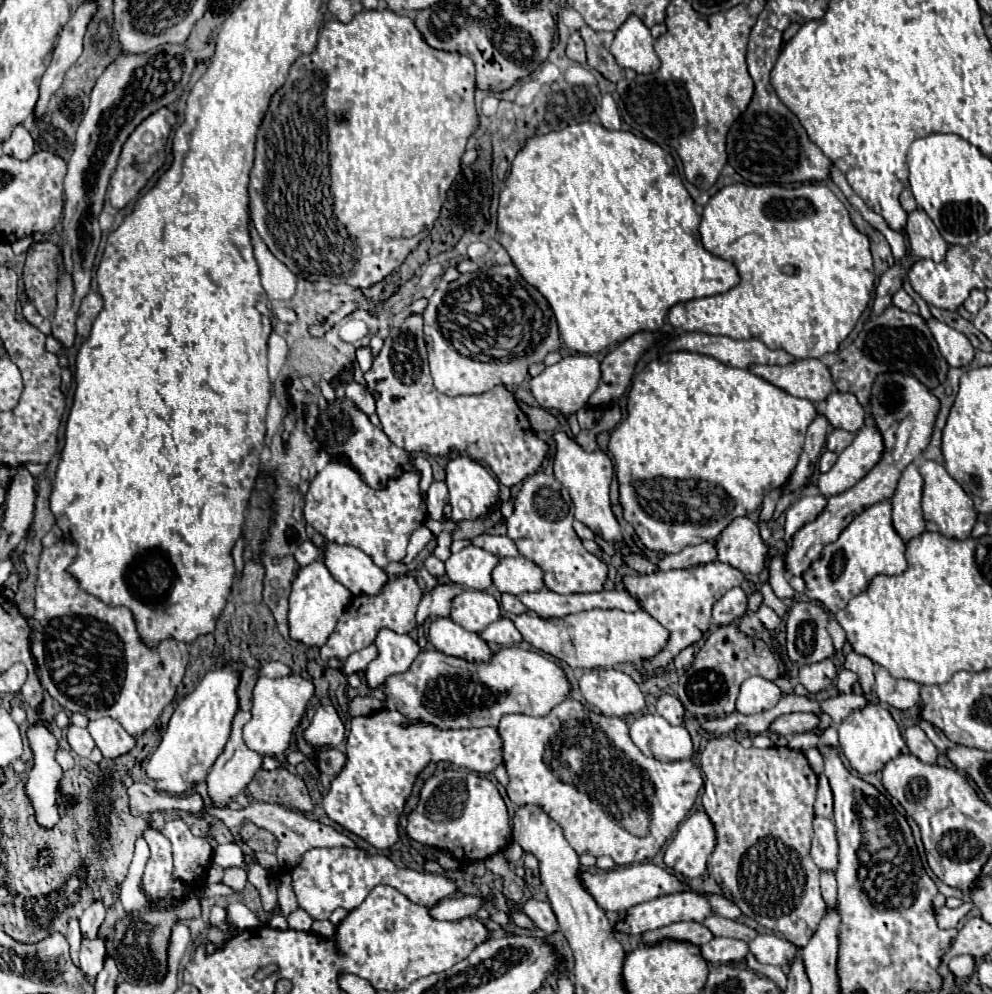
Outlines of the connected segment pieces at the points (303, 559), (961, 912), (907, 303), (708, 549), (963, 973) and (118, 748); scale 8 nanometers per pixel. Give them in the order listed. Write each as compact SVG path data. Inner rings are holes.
M306 540L304 544L300 544L298 546L298 550L294 552L294 560L298 562L298 566L300 568L304 568L304 566L308 566L310 562L314 562L318 558L318 548L310 542L310 540Z
M964 902L962 906L958 908L948 908L948 906L942 906L936 910L936 920L938 920L938 926L940 928L956 928L956 924L972 910L972 902Z
M898 290L898 292L892 296L892 304L894 304L896 308L900 308L900 310L906 310L906 312L914 312L914 314L918 314L918 306L916 306L916 302L914 302L904 290Z
M702 542L696 546L686 546L686 550L680 550L678 554L670 554L664 556L658 562L658 570L672 570L672 568L690 568L696 564L706 564L706 562L714 562L718 558L716 552L716 542Z
M954 956L950 962L948 962L948 966L950 966L950 970L952 970L952 974L956 976L956 978L966 978L966 976L970 976L972 972L974 972L974 968L976 968L976 964L974 964L974 958L972 956Z
M114 718L92 720L88 724L88 732L92 734L102 756L108 760L120 758L136 746L136 740L130 734L126 734L126 730Z

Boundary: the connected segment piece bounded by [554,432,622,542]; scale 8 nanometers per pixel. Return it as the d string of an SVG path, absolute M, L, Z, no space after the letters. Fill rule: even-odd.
M564 432L554 434L556 442L556 458L554 458L554 474L558 482L568 490L572 504L574 504L574 516L582 524L586 524L594 534L604 538L606 542L620 542L622 532L620 526L612 514L610 508L610 480L614 476L614 465L608 454L600 449L594 452L584 452L574 440L570 440Z

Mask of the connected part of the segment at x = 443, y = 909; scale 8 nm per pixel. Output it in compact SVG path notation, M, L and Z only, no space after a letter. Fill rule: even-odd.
M452 896L452 898L444 898L440 900L434 908L430 908L430 916L434 920L462 920L468 916L474 916L480 908L482 900L476 896Z

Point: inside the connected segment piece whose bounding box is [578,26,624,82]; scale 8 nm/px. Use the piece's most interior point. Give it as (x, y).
(597, 43)

